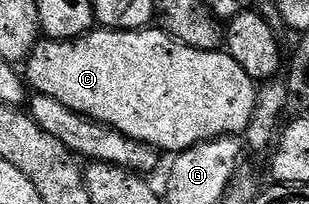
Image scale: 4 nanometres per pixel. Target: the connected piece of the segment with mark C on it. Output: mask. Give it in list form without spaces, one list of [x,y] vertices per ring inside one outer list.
[[[158,26],[122,30],[100,27],[75,40],[43,38],[27,57],[26,68],[26,83],[30,87],[32,84],[35,92],[57,98],[69,110],[108,124],[113,130],[163,154],[178,154],[205,140],[218,140],[220,136],[238,137],[246,133],[255,109],[256,81],[226,51],[190,48]]]

